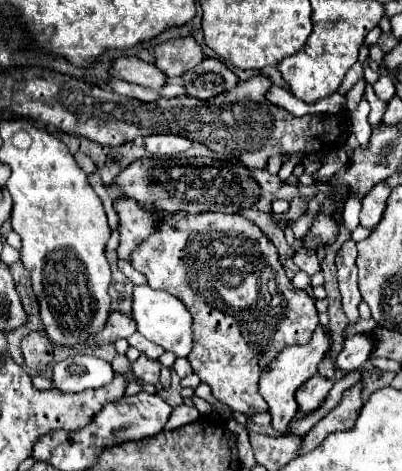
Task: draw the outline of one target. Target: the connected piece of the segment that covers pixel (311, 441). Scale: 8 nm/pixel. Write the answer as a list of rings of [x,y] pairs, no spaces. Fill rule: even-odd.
[[[356,383],[354,387],[344,391],[342,401],[306,433],[300,455],[316,449],[326,439],[326,435],[330,435],[334,431],[346,431],[346,429],[354,427],[354,423],[358,419],[358,413],[360,413],[360,407],[362,407],[360,393],[362,393],[360,383]]]

